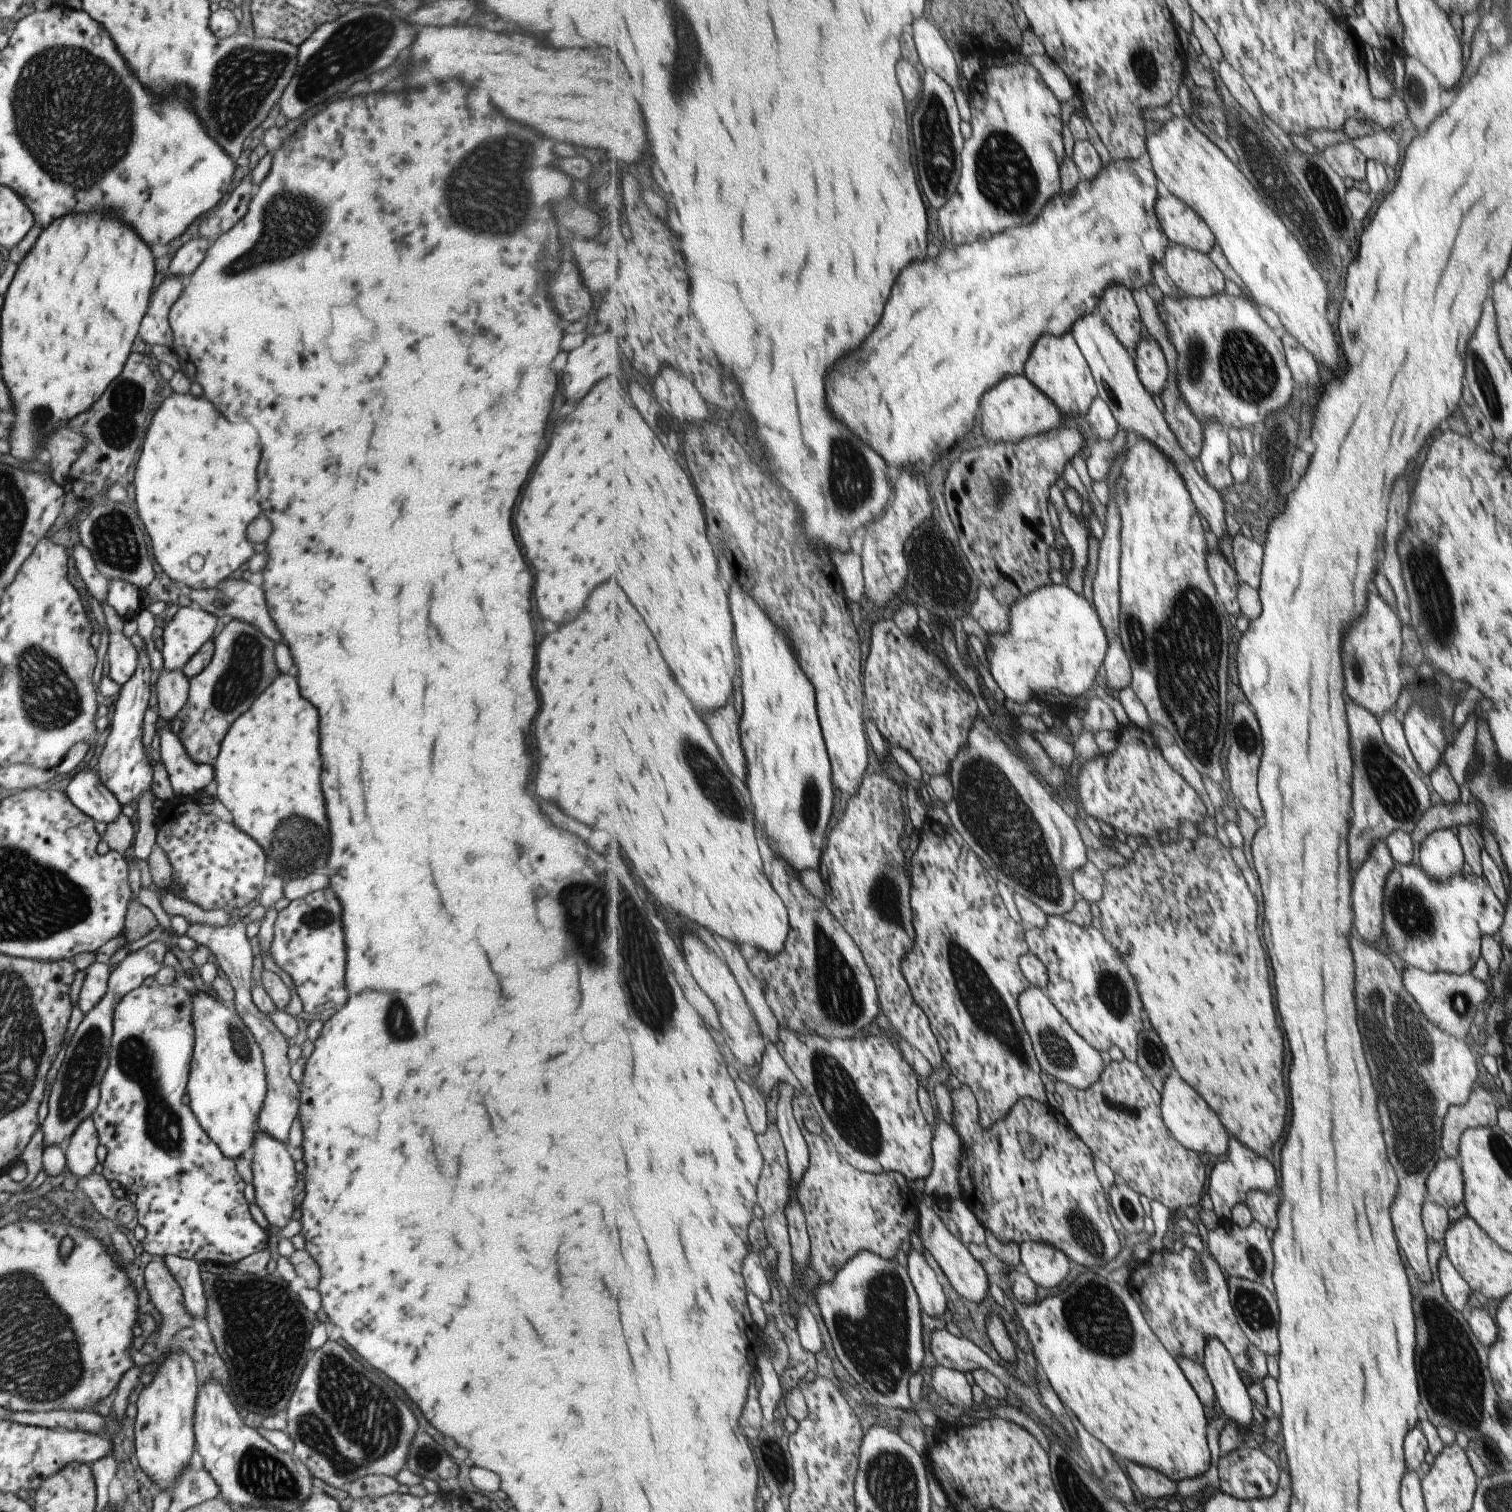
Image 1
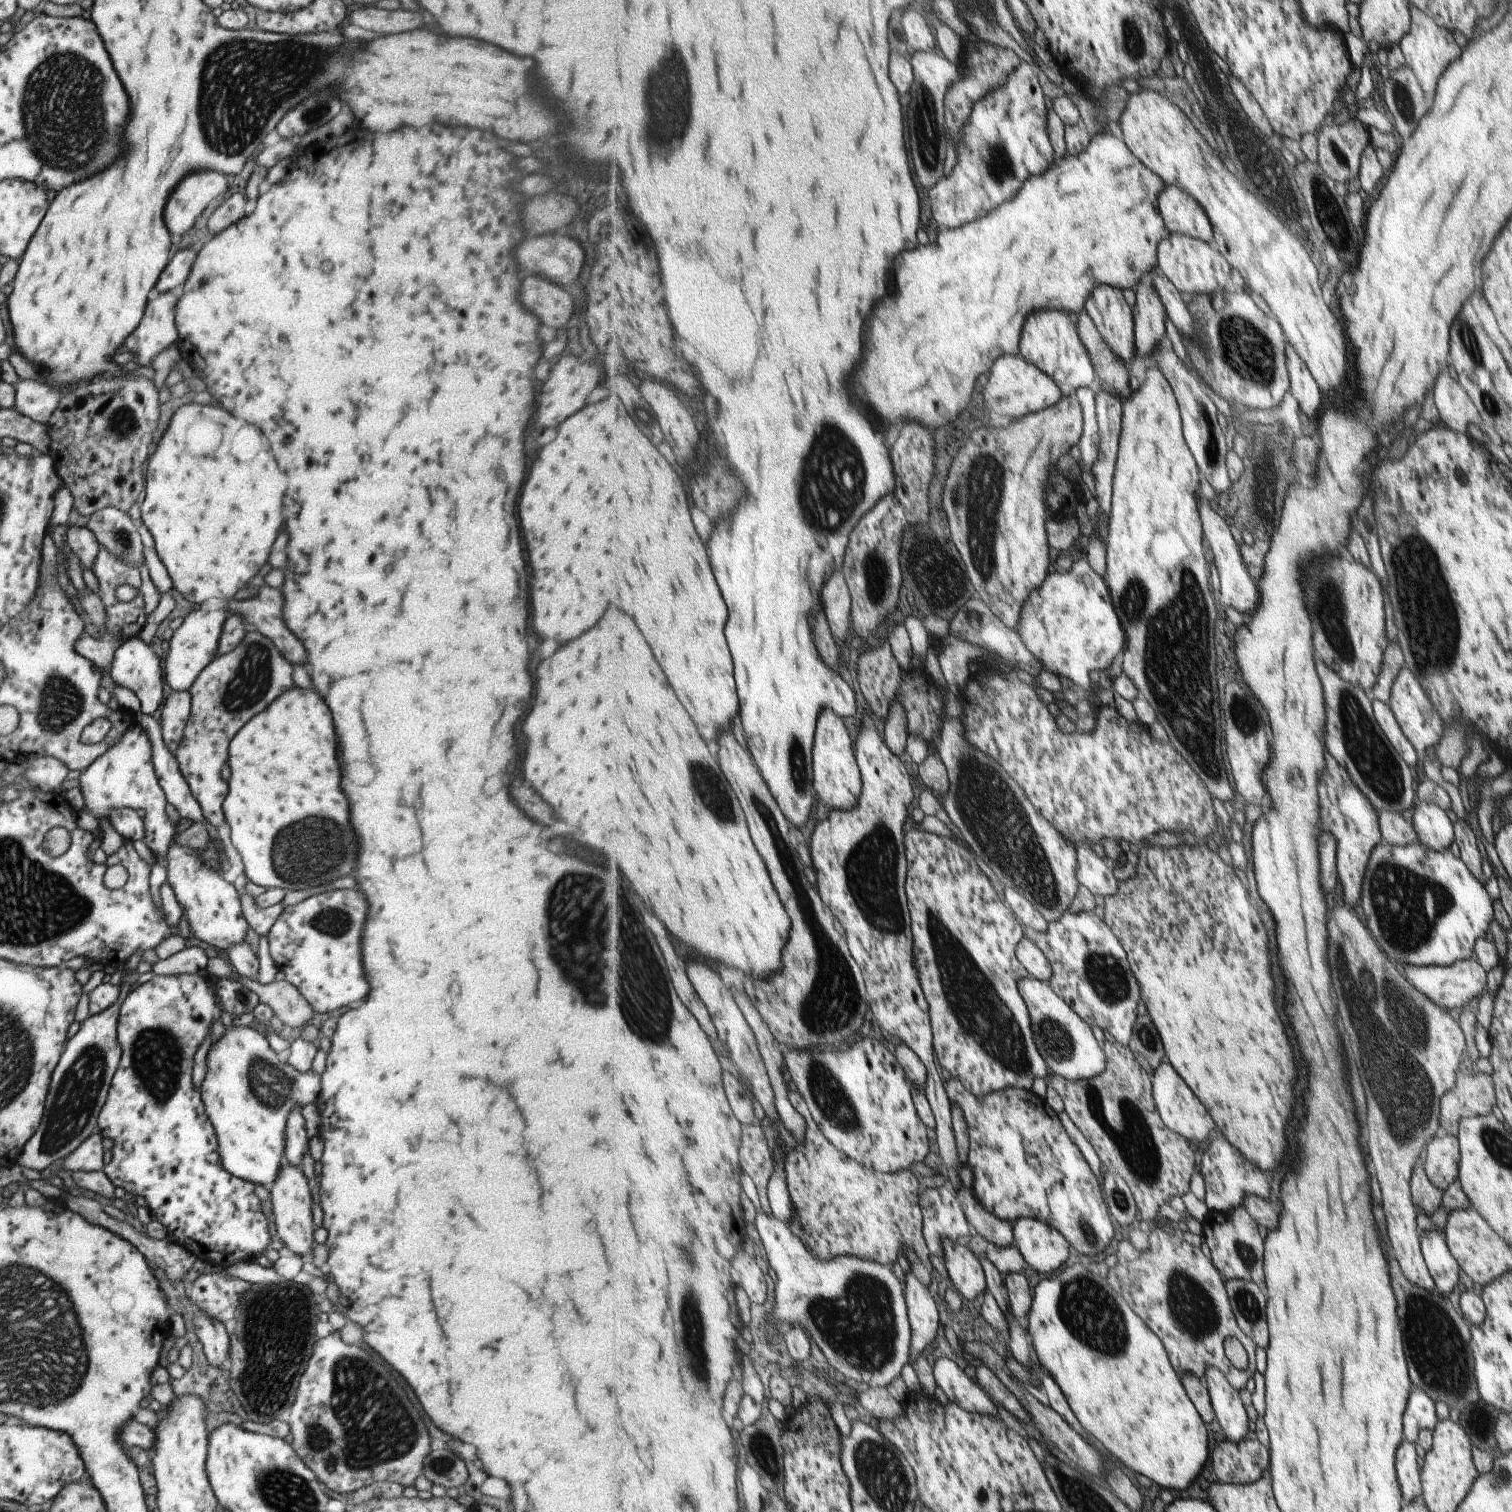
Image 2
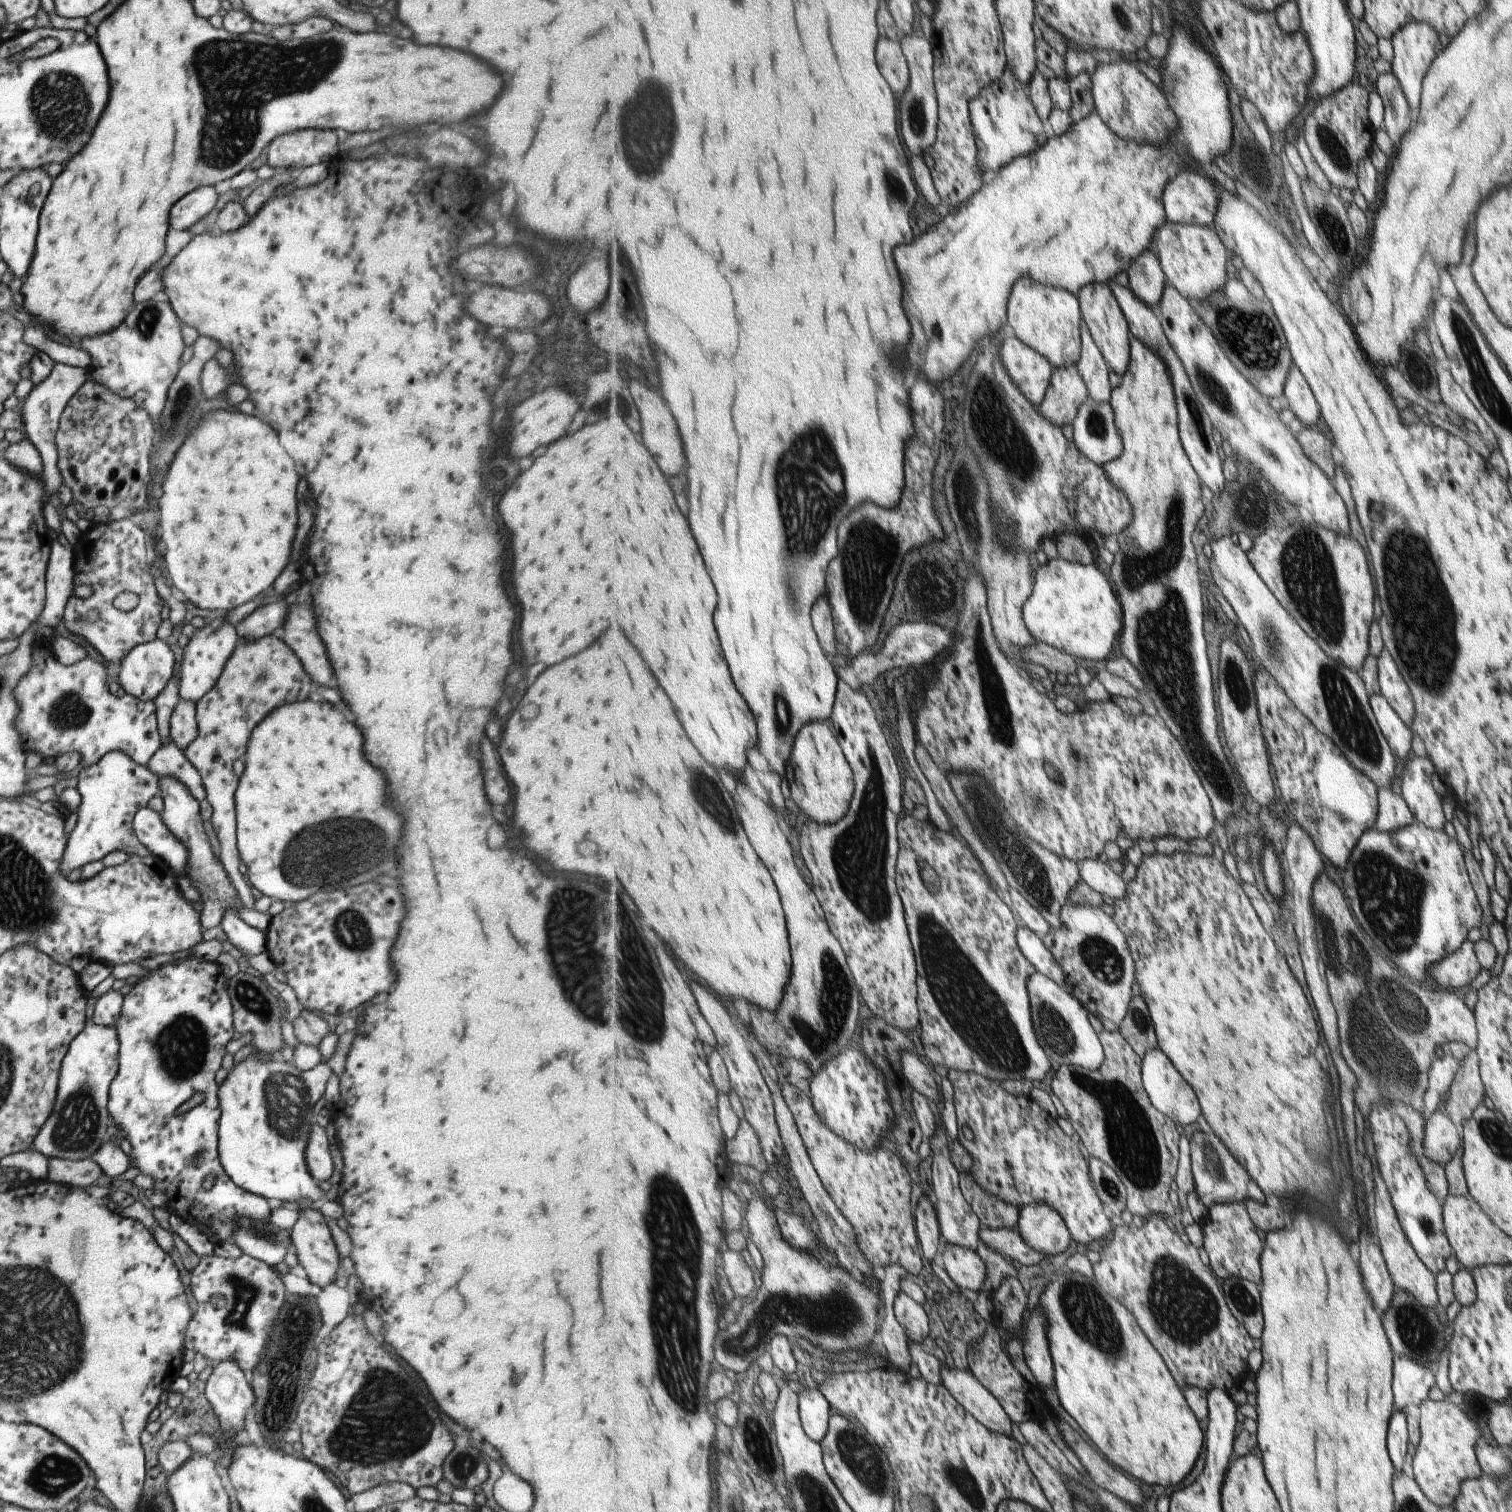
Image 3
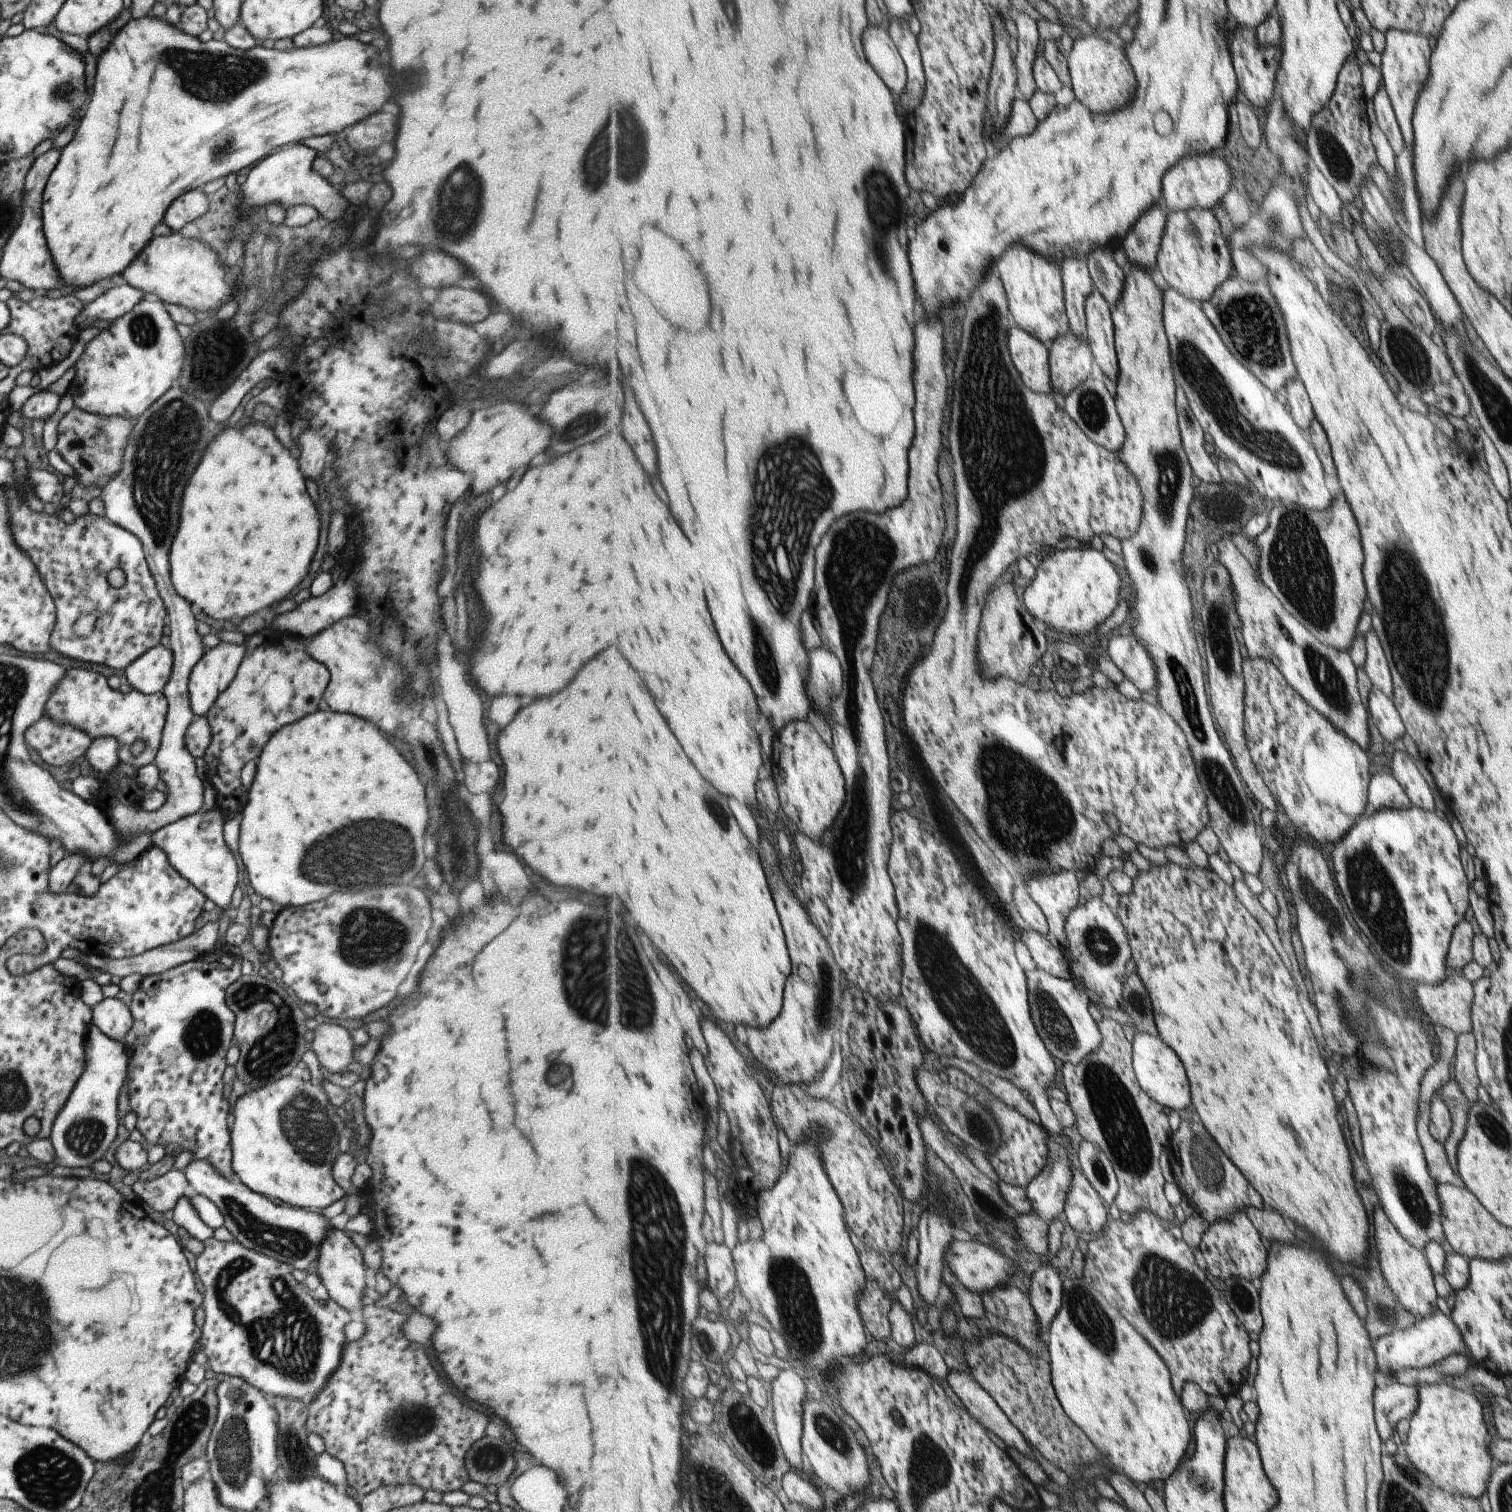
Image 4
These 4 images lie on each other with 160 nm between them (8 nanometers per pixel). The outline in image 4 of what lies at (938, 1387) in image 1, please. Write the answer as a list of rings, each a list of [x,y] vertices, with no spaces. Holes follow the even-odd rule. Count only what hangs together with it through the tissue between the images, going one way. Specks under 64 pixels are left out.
[[[950,1371],[947,1378],[948,1384],[961,1400],[968,1411],[988,1430],[1007,1444],[1007,1448],[1016,1448],[1020,1453],[1033,1459],[1029,1442],[1025,1435],[1017,1428],[1016,1423],[1005,1414],[993,1394],[981,1386],[972,1373]]]

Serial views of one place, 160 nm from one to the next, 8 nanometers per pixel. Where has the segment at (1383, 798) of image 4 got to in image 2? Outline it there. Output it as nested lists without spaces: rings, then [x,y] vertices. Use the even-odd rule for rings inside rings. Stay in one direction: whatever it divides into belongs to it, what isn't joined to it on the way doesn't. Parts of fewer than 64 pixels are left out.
[[[1379,811],[1380,838],[1396,847],[1404,847],[1416,841],[1415,828],[1406,816],[1393,811]]]

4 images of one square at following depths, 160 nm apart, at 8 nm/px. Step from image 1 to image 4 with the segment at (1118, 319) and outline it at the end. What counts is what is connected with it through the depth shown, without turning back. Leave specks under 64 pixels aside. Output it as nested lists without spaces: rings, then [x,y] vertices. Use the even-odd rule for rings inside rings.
[[[1099,290],[1091,293],[1086,300],[1088,340],[1095,357],[1097,372],[1117,383],[1120,377],[1120,362],[1116,351],[1112,310]]]

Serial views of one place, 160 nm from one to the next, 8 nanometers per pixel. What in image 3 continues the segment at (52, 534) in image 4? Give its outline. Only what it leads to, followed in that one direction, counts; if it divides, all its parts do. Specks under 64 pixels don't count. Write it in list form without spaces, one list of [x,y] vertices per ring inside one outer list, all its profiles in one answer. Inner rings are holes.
[[[119,519],[103,524],[91,524],[89,528],[81,533],[77,542],[72,546],[74,558],[74,575],[72,584],[85,584],[91,588],[91,596],[87,598],[76,598],[70,595],[65,603],[62,614],[62,622],[69,632],[85,638],[107,662],[120,662],[124,654],[129,652],[136,644],[146,643],[155,639],[155,630],[161,620],[161,600],[159,600],[156,588],[154,587],[153,576],[151,575],[149,563],[149,548],[147,536],[143,528],[137,528],[129,519]],[[119,592],[133,592],[138,596],[138,604],[129,612],[121,612],[111,606],[111,600]]]

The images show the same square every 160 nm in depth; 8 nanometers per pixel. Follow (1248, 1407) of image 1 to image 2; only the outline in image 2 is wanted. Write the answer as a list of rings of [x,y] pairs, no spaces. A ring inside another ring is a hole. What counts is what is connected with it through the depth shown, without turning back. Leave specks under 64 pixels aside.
[[[1215,1367],[1207,1370],[1205,1380],[1210,1390],[1216,1418],[1227,1439],[1241,1442],[1243,1438],[1249,1437],[1249,1416],[1239,1390],[1232,1385],[1222,1370]]]

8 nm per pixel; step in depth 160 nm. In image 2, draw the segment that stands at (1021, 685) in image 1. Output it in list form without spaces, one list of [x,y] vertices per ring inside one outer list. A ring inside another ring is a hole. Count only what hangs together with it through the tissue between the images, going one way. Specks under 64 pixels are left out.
[[[1076,557],[1071,570],[1063,574],[1052,570],[1043,585],[1028,598],[1024,605],[1018,630],[1025,646],[1040,660],[1044,671],[1068,678],[1077,687],[1091,692],[1091,674],[1095,670],[1109,676],[1116,666],[1113,660],[1126,649],[1126,632],[1120,615],[1107,588],[1105,579],[1093,570],[1088,557]]]

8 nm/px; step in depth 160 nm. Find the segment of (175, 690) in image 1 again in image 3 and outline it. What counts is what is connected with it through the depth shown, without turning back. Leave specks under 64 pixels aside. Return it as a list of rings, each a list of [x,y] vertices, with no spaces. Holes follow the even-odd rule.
[[[179,699],[173,707],[169,717],[168,737],[183,750],[197,734],[194,717],[195,703],[190,700]]]

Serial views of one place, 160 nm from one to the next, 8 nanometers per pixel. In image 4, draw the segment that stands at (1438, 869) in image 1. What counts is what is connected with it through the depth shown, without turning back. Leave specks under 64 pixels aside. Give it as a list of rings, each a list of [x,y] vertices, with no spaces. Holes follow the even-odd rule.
[[[1395,751],[1390,757],[1392,774],[1408,795],[1411,806],[1434,812],[1436,806],[1433,804],[1433,796],[1415,762],[1403,751]]]

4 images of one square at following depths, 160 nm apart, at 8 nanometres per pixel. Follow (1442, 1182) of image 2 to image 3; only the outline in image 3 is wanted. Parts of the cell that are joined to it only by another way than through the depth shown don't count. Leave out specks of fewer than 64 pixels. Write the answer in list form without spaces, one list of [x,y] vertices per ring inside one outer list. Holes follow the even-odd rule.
[[[1439,1106],[1437,1110],[1425,1117],[1424,1134],[1422,1138],[1423,1157],[1430,1163],[1439,1165],[1441,1168],[1453,1158],[1457,1147],[1460,1146],[1460,1133],[1456,1126],[1450,1121],[1450,1118],[1443,1112]]]

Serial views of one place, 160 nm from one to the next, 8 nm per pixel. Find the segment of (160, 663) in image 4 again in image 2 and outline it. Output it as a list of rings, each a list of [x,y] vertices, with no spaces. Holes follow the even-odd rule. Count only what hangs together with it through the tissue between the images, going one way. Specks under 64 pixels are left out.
[[[137,636],[125,640],[115,649],[108,670],[115,685],[124,686],[135,693],[137,700],[139,700],[140,711],[147,716],[151,716],[159,708],[159,704],[162,704],[161,698],[163,698],[160,678],[162,672],[159,669],[159,659],[155,656],[151,646],[143,644]]]

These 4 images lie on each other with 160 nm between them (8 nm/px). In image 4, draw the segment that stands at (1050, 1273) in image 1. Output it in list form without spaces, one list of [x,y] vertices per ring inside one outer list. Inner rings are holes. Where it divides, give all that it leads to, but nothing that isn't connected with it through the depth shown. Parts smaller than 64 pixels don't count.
[[[1050,1132],[1049,1164],[1026,1188],[1033,1212],[1045,1222],[1065,1217],[1065,1203],[1072,1183],[1068,1144]]]

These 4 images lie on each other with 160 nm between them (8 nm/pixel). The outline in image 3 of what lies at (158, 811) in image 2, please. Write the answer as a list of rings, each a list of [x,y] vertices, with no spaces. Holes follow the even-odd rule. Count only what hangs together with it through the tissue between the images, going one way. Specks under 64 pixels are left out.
[[[110,750],[101,755],[95,764],[80,767],[74,775],[77,777],[76,789],[80,803],[75,811],[76,824],[68,836],[60,862],[62,874],[99,860],[114,850],[140,857],[151,855],[151,851],[133,834],[131,821],[137,809],[158,794],[159,776],[151,773],[145,765],[133,762],[120,750]]]

